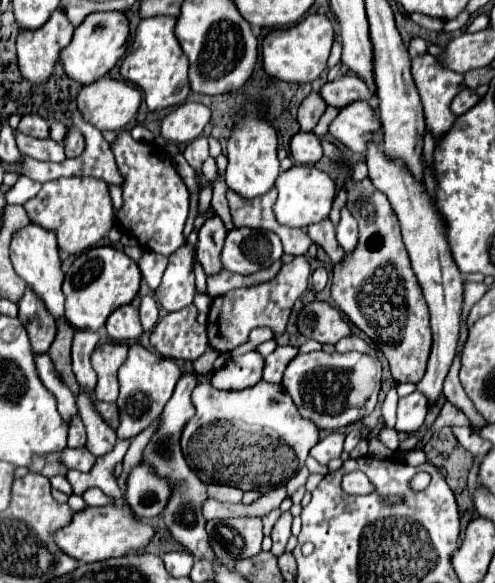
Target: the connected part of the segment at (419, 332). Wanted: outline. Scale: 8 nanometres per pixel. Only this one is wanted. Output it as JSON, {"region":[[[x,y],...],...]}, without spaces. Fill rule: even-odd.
{"region":[[[346,181],[348,209],[358,221],[358,245],[354,253],[346,253],[334,267],[332,297],[348,319],[364,331],[390,363],[390,373],[400,383],[418,383],[426,373],[432,347],[432,331],[428,321],[428,305],[410,267],[408,251],[402,243],[398,217],[388,197],[378,191],[372,181]]]}

